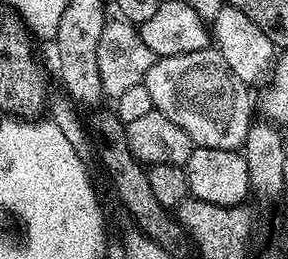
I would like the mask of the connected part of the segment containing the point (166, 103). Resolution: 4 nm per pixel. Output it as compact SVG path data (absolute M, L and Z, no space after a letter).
M217 49L155 58L144 82L152 96L154 110L176 121L195 147L237 151L245 144L252 122L251 88L228 69L228 61L224 61Z

